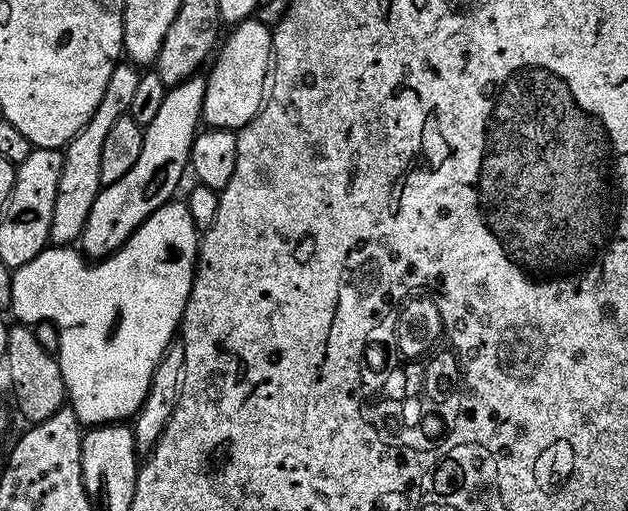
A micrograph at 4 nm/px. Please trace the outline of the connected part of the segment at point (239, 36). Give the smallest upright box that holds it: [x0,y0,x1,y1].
[201,16,273,132]

